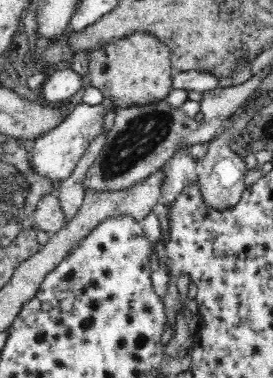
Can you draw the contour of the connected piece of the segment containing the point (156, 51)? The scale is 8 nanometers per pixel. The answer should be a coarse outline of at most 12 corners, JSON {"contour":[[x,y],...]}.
{"contour":[[149,31],[84,54],[116,107],[172,89],[170,50]]}

